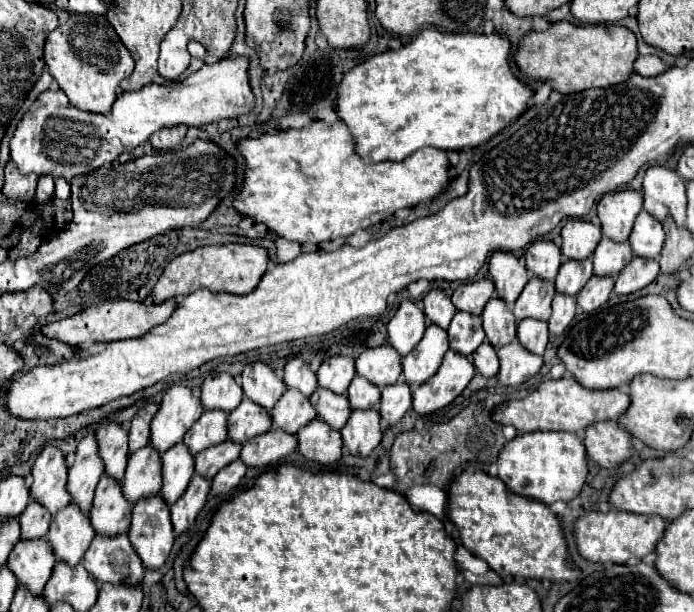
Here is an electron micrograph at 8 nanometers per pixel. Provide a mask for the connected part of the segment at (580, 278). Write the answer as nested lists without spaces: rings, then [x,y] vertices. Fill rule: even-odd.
[[[591,257],[577,261],[577,259],[567,259],[555,279],[555,287],[559,293],[567,293],[567,295],[577,295],[579,289],[583,289],[583,285],[593,277],[593,263]]]

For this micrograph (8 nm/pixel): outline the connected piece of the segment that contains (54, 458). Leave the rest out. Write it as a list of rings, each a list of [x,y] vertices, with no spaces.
[[[47,443],[45,449],[37,455],[31,475],[31,497],[45,505],[51,515],[71,503],[71,495],[67,491],[67,463],[59,447]]]

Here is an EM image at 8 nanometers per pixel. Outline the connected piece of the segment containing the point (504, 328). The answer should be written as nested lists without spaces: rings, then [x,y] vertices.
[[[497,295],[487,301],[483,309],[483,329],[487,333],[487,341],[499,349],[517,337],[517,319],[511,307]]]

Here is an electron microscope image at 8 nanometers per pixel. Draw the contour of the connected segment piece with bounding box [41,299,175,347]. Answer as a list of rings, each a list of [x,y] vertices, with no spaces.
[[[169,299],[161,305],[145,305],[145,303],[133,303],[133,301],[105,301],[101,305],[89,307],[81,313],[75,313],[71,317],[65,317],[61,321],[55,323],[45,323],[41,327],[41,333],[49,339],[57,339],[63,341],[67,345],[81,345],[87,341],[99,343],[99,341],[119,341],[119,339],[133,339],[133,337],[141,337],[143,333],[147,333],[147,329],[153,329],[155,325],[161,325],[171,309],[175,309],[175,303]]]

